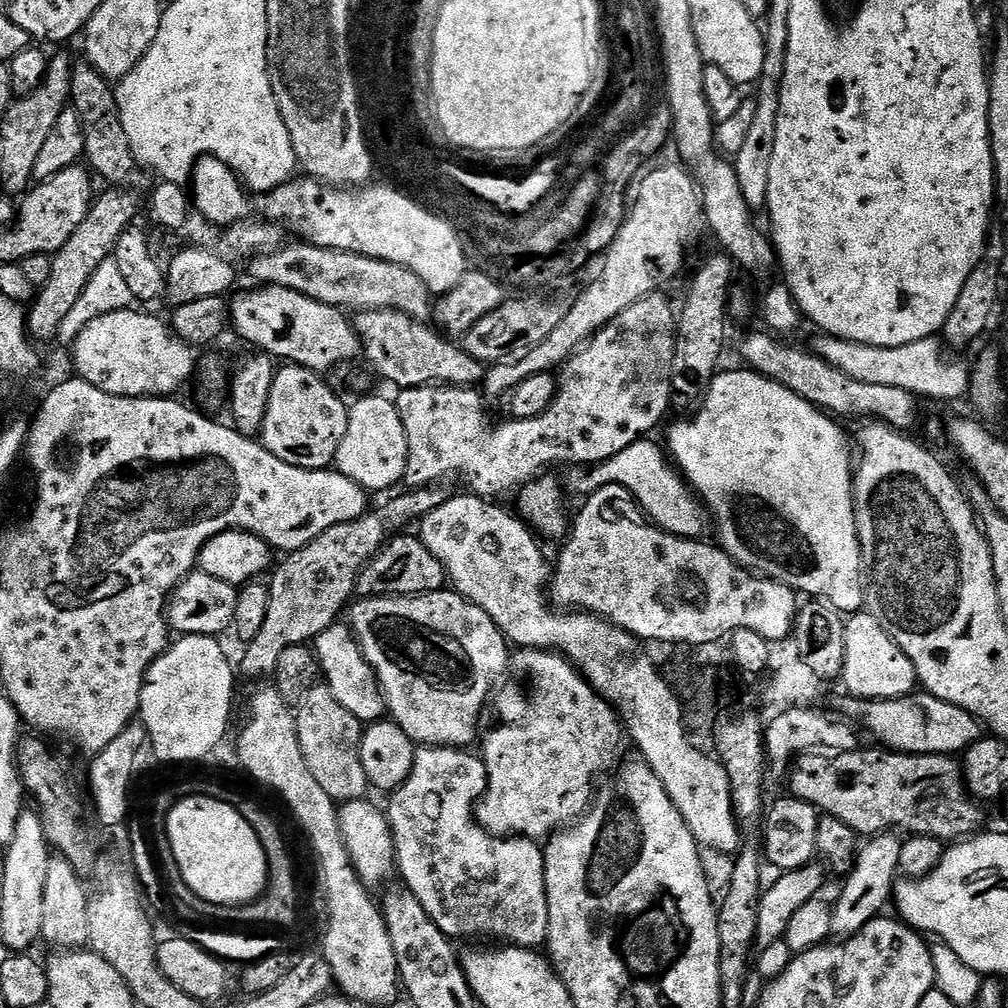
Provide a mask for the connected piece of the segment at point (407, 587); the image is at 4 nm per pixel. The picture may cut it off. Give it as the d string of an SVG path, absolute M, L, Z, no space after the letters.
M397 534L360 571L360 576L356 579L355 595L360 598L420 596L423 592L439 592L445 587L445 584L446 577L442 562L438 562L438 558L434 558L434 554L430 554L430 550L426 550L419 535Z

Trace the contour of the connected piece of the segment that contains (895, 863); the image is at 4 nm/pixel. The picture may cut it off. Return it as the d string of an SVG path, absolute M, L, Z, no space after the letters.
M881 834L873 836L867 841L868 844L859 849L856 853L856 862L851 870L843 877L844 885L840 888L840 897L831 905L832 917L830 918L831 935L837 941L847 940L849 936L853 936L858 930L862 930L862 926L866 926L866 922L875 920L877 916L885 911L884 907L889 907L890 901L894 896L894 889L900 872L899 854L902 851L901 837L896 834Z

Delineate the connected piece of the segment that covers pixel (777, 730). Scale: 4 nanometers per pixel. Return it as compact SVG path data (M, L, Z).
M809 706L787 710L774 722L770 722L764 729L764 750L766 753L766 768L780 778L787 777L790 765L797 756L803 756L806 752L827 750L829 753L855 752L861 747L861 733L856 733L857 725L853 721L839 715L831 716L823 712L820 706Z

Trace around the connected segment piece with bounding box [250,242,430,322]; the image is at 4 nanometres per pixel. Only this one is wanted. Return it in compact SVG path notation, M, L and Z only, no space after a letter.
M303 242L292 243L296 244L290 245L291 243L289 243L287 246L281 247L278 252L267 252L261 256L251 257L252 276L256 279L257 285L294 290L298 294L306 294L306 298L314 298L318 302L329 304L341 310L349 310L348 308L352 308L351 310L382 310L385 308L413 316L415 320L421 322L429 319L430 300L428 304L428 299L430 299L430 293L428 287L408 269L362 254L343 252L333 248L319 248Z

